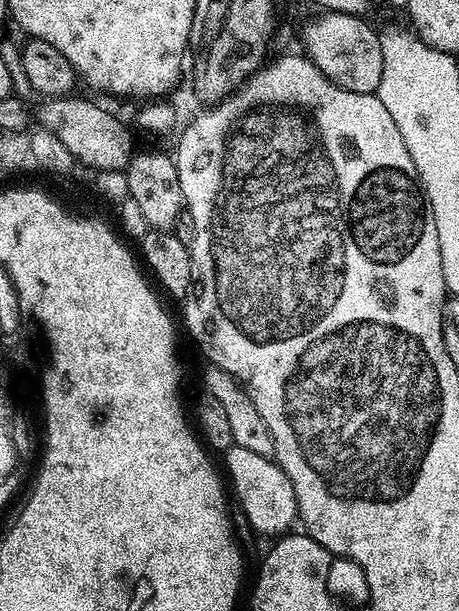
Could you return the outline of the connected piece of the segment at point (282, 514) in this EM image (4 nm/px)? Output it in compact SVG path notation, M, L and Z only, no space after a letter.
M235 446L223 453L222 460L228 467L228 476L232 479L230 492L240 503L248 524L260 536L272 536L279 538L293 531L292 523L298 520L296 511L296 499L294 498L294 486L290 486L290 478L281 470L275 459L262 454L254 454L254 450L237 448Z

